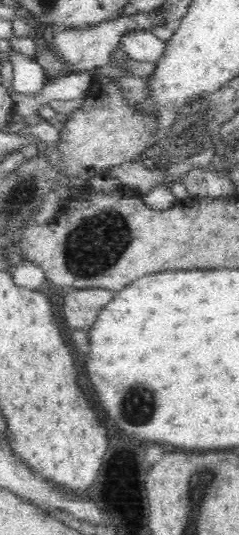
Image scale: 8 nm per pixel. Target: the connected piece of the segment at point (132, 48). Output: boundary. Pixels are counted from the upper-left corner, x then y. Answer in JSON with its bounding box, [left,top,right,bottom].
[121,29,166,61]

